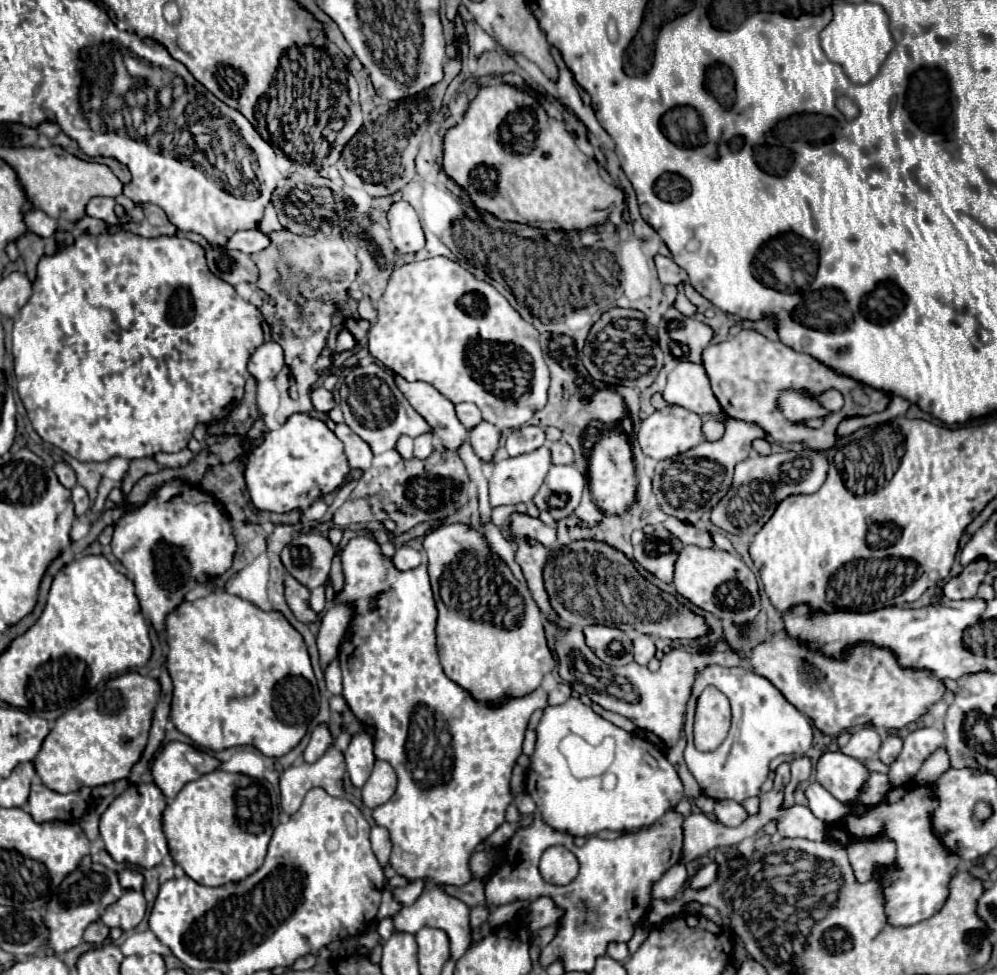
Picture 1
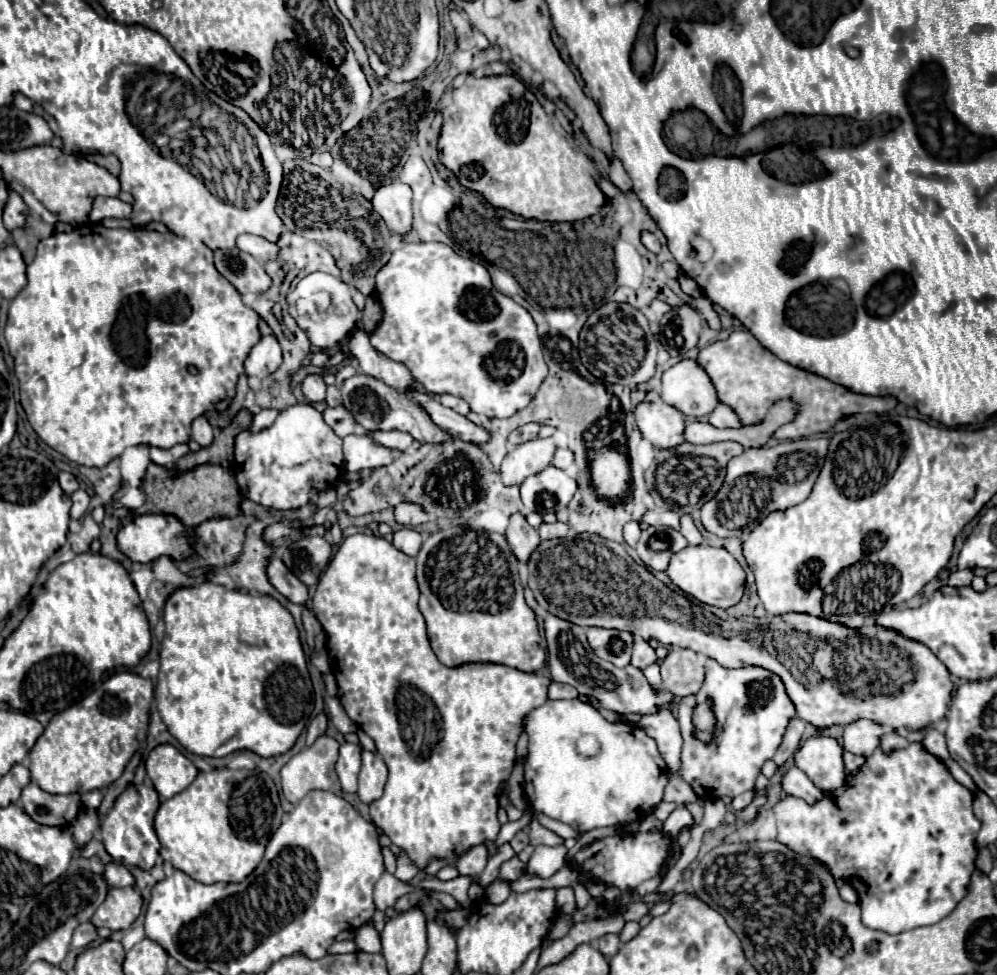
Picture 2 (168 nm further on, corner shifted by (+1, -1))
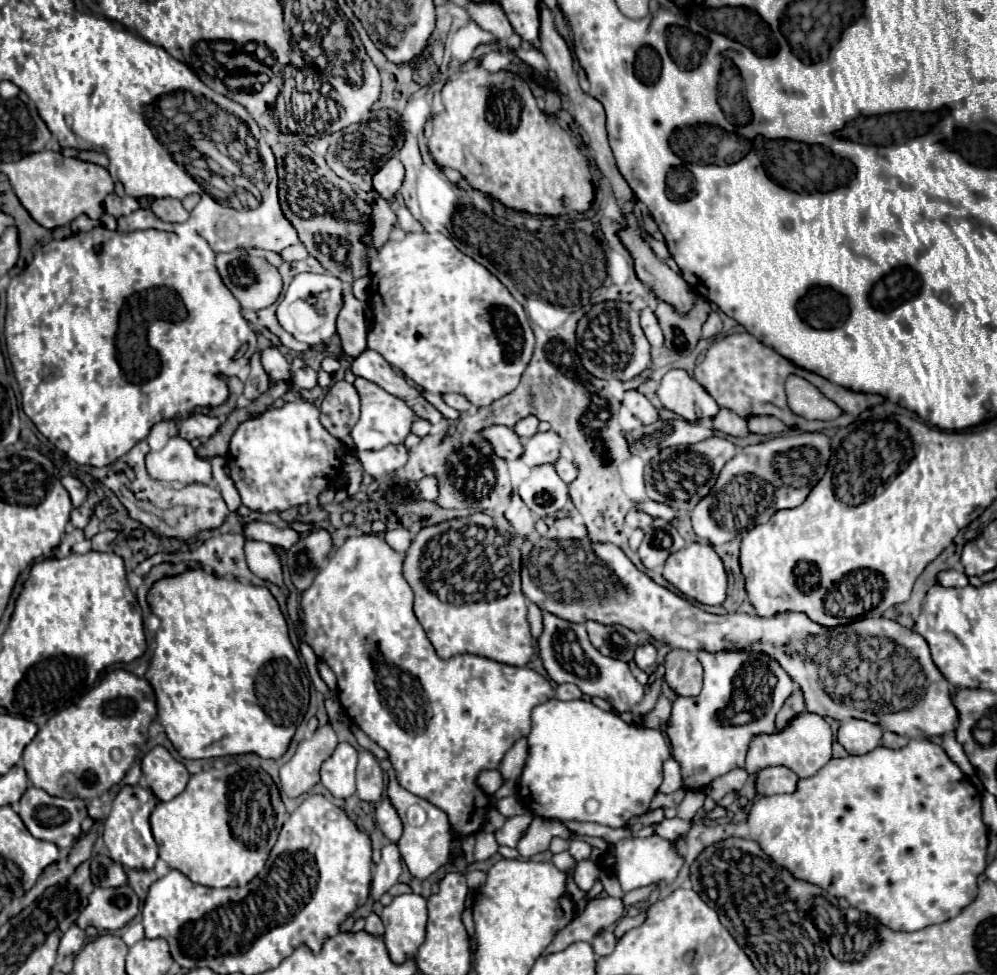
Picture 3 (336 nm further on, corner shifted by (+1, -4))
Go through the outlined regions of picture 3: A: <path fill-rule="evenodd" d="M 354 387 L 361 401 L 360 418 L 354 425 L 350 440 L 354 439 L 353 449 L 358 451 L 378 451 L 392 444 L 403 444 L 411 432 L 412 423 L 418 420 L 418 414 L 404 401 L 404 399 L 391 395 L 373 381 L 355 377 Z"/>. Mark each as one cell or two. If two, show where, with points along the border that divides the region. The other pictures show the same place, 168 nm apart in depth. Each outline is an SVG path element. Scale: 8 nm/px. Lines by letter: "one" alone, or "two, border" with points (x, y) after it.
A: one

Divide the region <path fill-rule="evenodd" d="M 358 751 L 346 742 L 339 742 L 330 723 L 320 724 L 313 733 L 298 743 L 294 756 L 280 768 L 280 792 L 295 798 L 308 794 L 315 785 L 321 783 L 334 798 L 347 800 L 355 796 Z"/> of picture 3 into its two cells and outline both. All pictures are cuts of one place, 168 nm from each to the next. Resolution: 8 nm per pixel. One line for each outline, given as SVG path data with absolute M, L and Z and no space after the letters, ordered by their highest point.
M330 723L320 724L306 739L300 741L294 756L280 768L280 792L295 798L308 794L321 782L320 768L338 746Z
M338 742L332 755L322 762L320 783L334 798L347 800L347 798L355 796L358 751L346 742Z

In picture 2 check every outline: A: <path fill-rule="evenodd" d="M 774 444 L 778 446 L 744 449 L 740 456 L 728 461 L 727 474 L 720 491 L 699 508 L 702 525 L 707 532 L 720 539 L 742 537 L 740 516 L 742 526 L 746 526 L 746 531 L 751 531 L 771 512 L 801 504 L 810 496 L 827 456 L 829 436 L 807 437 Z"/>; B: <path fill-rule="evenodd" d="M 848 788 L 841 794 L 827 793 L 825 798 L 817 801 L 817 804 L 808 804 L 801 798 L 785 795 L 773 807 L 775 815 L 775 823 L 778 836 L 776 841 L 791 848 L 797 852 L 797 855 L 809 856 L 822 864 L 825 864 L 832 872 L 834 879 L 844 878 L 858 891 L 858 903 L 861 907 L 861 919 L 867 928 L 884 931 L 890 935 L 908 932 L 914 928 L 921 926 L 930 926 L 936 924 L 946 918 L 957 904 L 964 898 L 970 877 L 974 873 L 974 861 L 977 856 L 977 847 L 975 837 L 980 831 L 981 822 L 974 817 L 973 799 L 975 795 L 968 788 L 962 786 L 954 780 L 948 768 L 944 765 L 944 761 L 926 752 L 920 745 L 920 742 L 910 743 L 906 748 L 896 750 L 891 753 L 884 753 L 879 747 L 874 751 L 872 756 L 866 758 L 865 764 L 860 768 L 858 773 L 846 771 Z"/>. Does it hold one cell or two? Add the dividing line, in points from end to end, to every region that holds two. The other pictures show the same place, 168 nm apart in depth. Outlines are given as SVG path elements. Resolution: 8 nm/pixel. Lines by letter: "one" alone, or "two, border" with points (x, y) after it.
A: one
B: one

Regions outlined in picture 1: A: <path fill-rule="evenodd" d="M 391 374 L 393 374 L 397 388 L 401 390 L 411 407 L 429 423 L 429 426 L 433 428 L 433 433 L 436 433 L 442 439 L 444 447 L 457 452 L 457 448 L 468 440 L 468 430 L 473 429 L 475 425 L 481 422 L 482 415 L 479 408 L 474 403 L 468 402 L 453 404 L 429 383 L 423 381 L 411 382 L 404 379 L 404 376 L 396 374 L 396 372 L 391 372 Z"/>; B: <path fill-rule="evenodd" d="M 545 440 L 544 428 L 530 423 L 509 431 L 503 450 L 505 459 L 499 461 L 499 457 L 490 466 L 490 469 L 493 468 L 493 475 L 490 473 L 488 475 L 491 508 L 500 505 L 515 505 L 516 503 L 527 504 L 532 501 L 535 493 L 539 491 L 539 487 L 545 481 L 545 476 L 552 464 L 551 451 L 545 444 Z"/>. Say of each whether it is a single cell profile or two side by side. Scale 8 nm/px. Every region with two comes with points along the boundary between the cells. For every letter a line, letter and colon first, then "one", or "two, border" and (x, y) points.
A: two, border (455, 404), (453, 410), (456, 418), (468, 429)
B: two, border (544, 444), (514, 456), (505, 455)

